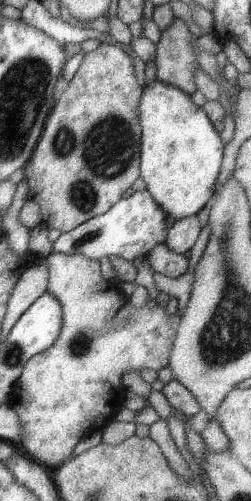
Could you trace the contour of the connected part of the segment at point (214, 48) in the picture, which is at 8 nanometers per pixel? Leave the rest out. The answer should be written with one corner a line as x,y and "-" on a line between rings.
175,18
173,24
160,34
160,38
156,44
155,62
157,65
156,80
165,82
165,84
173,84
177,88
181,88
187,94
197,92
195,88
195,70
201,70
197,62
197,52
211,52
218,54
223,51
224,43
216,38
215,34
201,35
193,34
187,25
187,21
181,18

